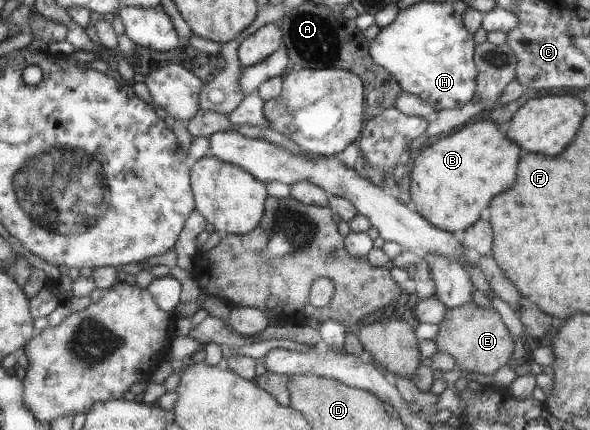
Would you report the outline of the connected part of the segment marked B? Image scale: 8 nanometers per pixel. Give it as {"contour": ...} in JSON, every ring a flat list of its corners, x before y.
{"contour":[[491,120,466,123,461,130,446,133,446,136,435,144,422,150,415,150,412,154,414,162,409,168,410,206,424,220,440,230,449,233,466,230,471,224,477,222,480,212,488,206,488,202,496,194,508,190,514,184,520,149,517,144,512,144,504,136,503,127]]}

